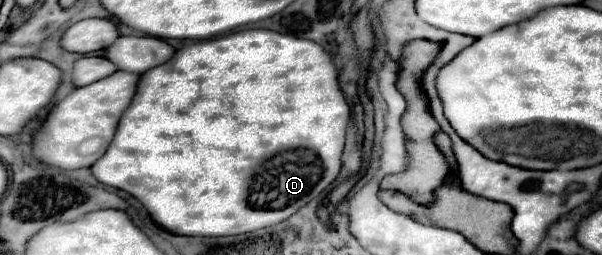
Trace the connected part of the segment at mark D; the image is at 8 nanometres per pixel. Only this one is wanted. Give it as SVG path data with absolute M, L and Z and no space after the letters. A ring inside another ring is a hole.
M247 29L247 31L229 33L225 37L217 37L211 41L185 45L175 53L175 57L171 61L167 61L165 65L159 65L157 69L149 69L149 73L141 75L137 93L135 93L129 109L123 113L123 117L119 121L113 145L109 145L105 157L101 157L101 161L97 161L91 167L91 171L101 183L123 189L129 195L133 195L149 211L149 215L153 217L153 221L157 221L157 225L161 225L163 229L167 229L169 233L175 233L175 235L221 237L241 235L241 233L277 225L277 223L289 219L293 213L297 213L309 201L313 201L315 195L319 195L323 189L327 189L339 175L345 135L347 135L347 127L351 123L351 107L347 105L347 101L343 97L337 77L339 77L339 71L337 71L331 55L319 43L313 43L309 39L301 39L295 35L283 35L283 33L269 31L269 29ZM245 213L269 213L269 217L245 217Z

